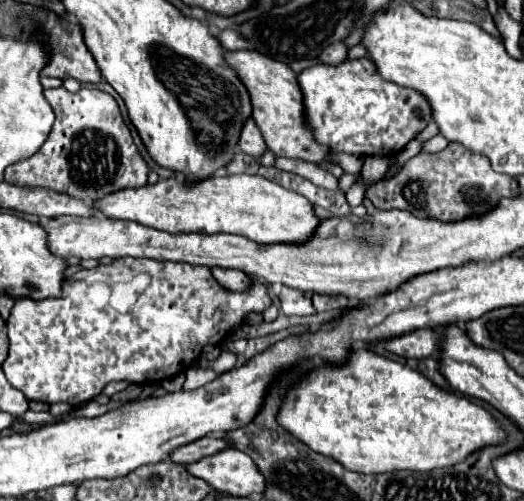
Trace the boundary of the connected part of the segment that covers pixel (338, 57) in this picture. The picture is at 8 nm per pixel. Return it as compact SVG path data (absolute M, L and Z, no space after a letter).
M333 43L329 47L325 47L319 55L319 63L325 63L325 65L339 65L345 61L345 55L347 55L347 47L343 43Z

